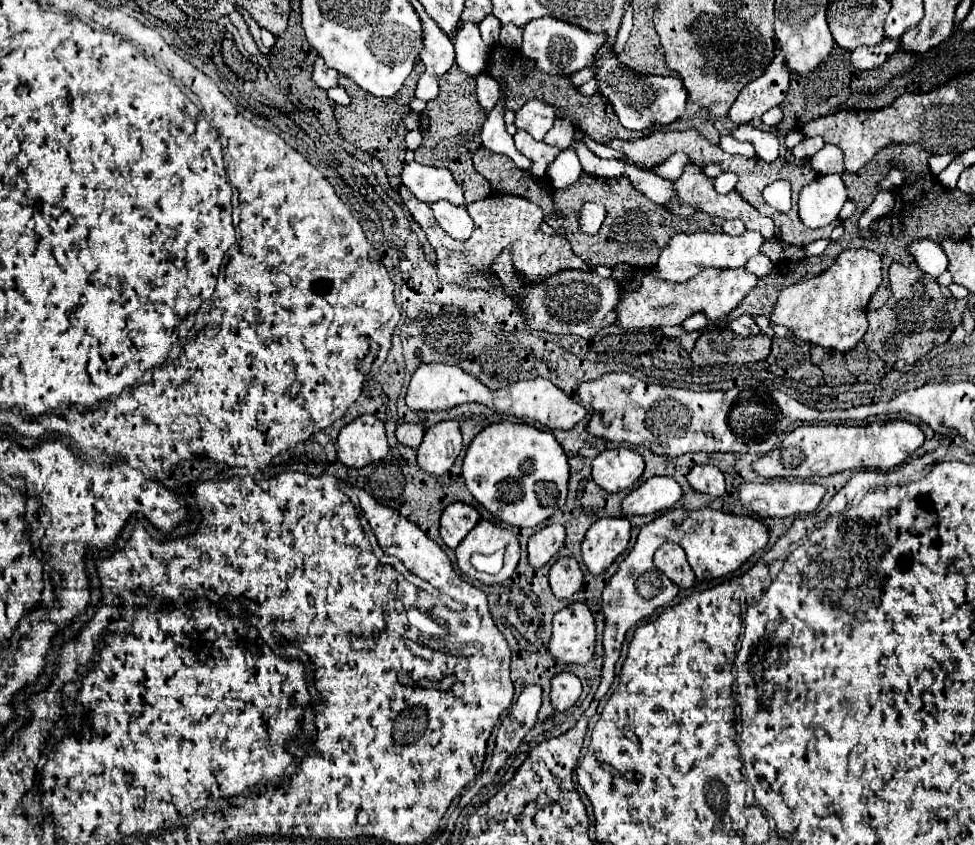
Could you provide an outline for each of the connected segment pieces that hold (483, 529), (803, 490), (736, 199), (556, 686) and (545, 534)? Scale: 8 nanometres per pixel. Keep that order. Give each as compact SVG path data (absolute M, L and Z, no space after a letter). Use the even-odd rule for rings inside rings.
M480 521L464 539L462 543L456 547L456 559L458 559L458 567L462 573L466 573L472 579L478 579L486 585L494 585L494 583L504 583L506 579L512 577L512 573L516 571L518 559L520 559L520 545L518 539L512 531L496 527L490 521ZM496 549L504 549L504 569L498 575L488 575L488 573L478 573L472 565L470 565L470 555L472 553L494 553Z
M742 483L738 487L740 503L760 517L790 517L796 513L812 513L826 489L814 483Z
M688 163L688 165L684 165L684 173L682 173L672 185L674 185L676 201L668 201L668 203L664 205L672 215L686 219L686 217L690 217L690 215L702 211L702 213L708 213L708 215L712 215L712 217L740 219L740 221L744 221L746 229L750 229L750 231L758 231L758 233L768 235L768 237L774 237L774 223L772 223L770 217L760 215L760 213L758 213L748 201L740 199L740 195L738 195L736 191L730 191L730 193L726 193L726 195L720 195L720 193L714 189L714 181L702 171L700 165L696 165L696 163Z
M558 673L552 679L552 691L550 691L550 703L556 711L570 709L582 693L582 683L572 673Z
M546 525L536 531L528 539L528 561L534 569L544 567L562 547L564 543L564 527L562 525Z

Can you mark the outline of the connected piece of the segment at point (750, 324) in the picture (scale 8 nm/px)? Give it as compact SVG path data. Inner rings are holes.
M740 315L738 319L734 319L734 321L728 325L728 329L732 329L734 333L738 333L738 335L742 335L742 337L750 337L750 335L758 335L758 333L760 333L758 325L754 323L754 319L752 319L750 315Z

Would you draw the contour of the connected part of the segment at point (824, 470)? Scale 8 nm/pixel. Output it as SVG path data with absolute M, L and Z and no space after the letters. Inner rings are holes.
M896 419L886 423L872 423L864 427L844 427L844 425L826 425L826 427L810 427L802 425L790 431L782 445L758 457L752 463L752 469L766 477L816 477L816 475L832 475L840 471L856 471L856 469L894 469L902 465L920 445L924 443L924 433L918 425Z

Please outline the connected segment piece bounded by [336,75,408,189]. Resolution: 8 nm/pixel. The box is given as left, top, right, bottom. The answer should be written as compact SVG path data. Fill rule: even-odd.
M346 77L338 79L346 93L350 95L350 105L346 107L336 107L336 121L338 121L338 127L340 127L340 135L356 145L358 149L374 155L376 159L382 161L384 169L386 169L386 175L388 175L388 181L390 181L390 187L392 189L398 189L402 185L400 181L400 173L402 173L402 167L404 167L404 155L406 155L406 143L404 143L404 135L406 131L402 131L402 127L398 125L398 119L402 113L406 113L408 109L400 109L394 101L394 99L380 99L380 97L374 97L366 91L362 91L354 81L348 81Z

